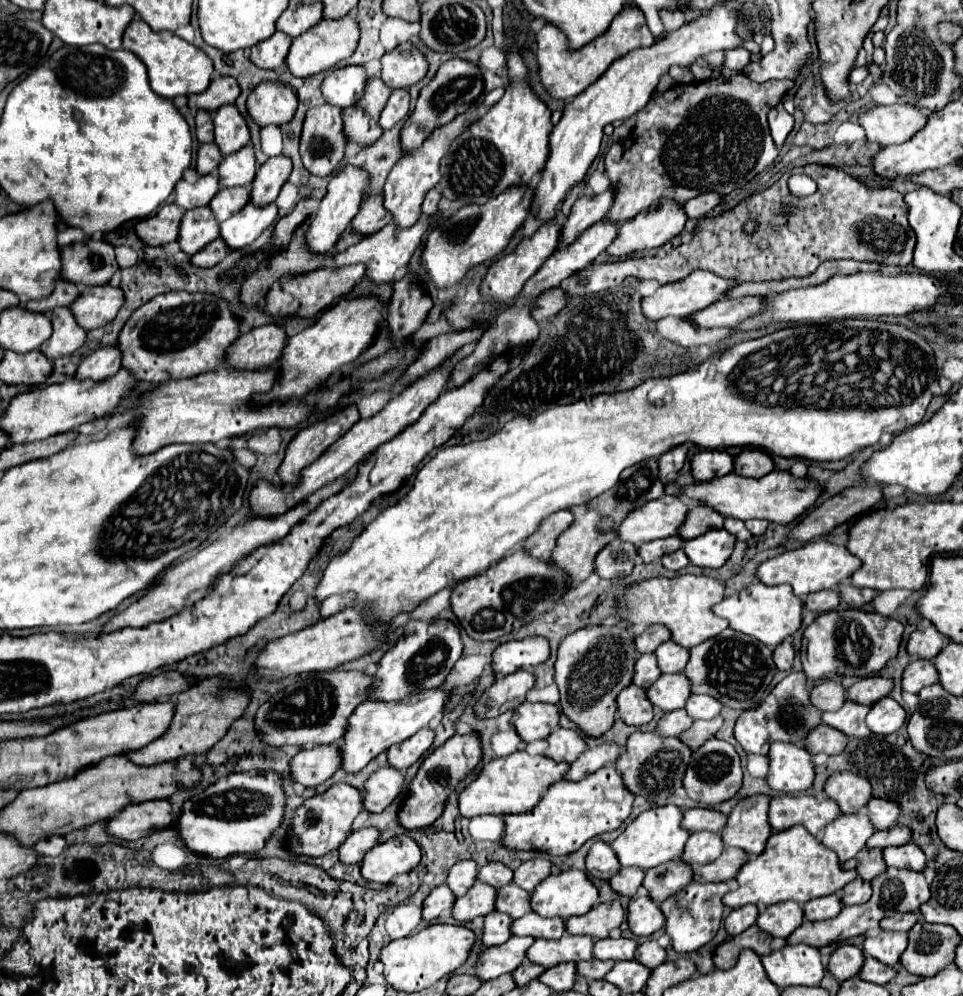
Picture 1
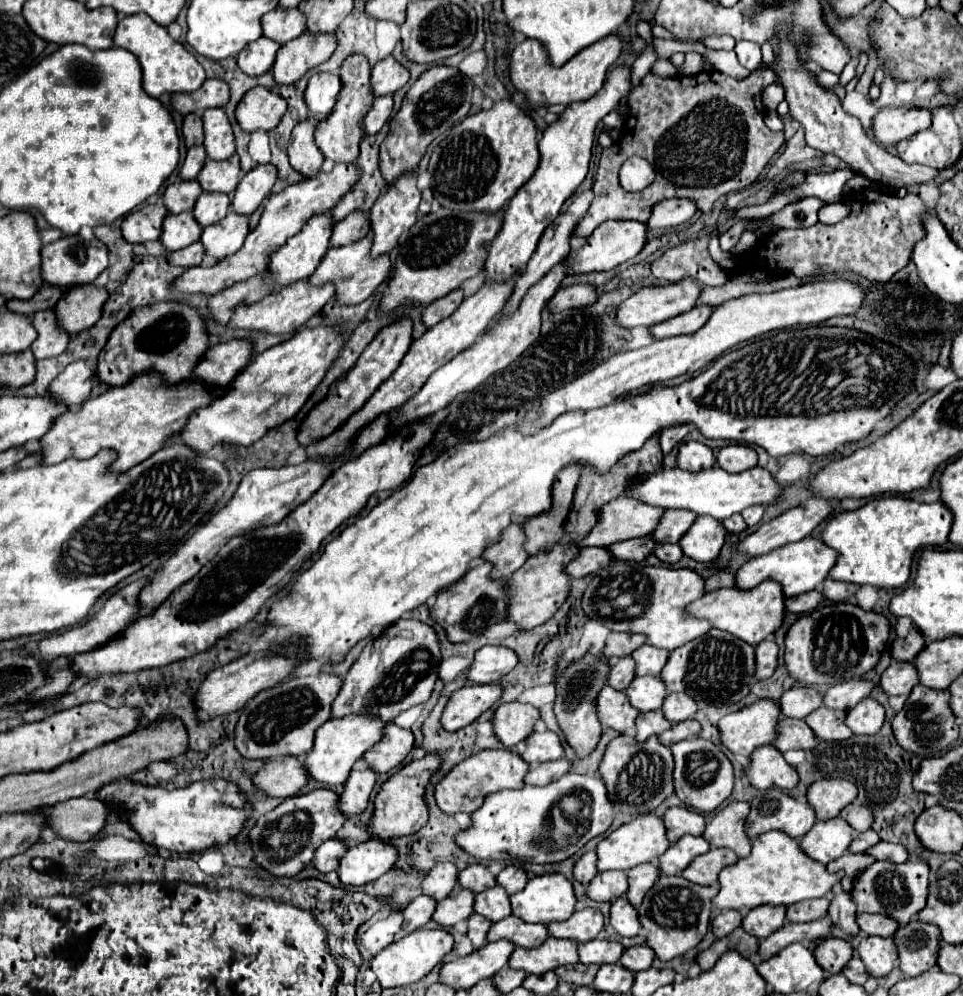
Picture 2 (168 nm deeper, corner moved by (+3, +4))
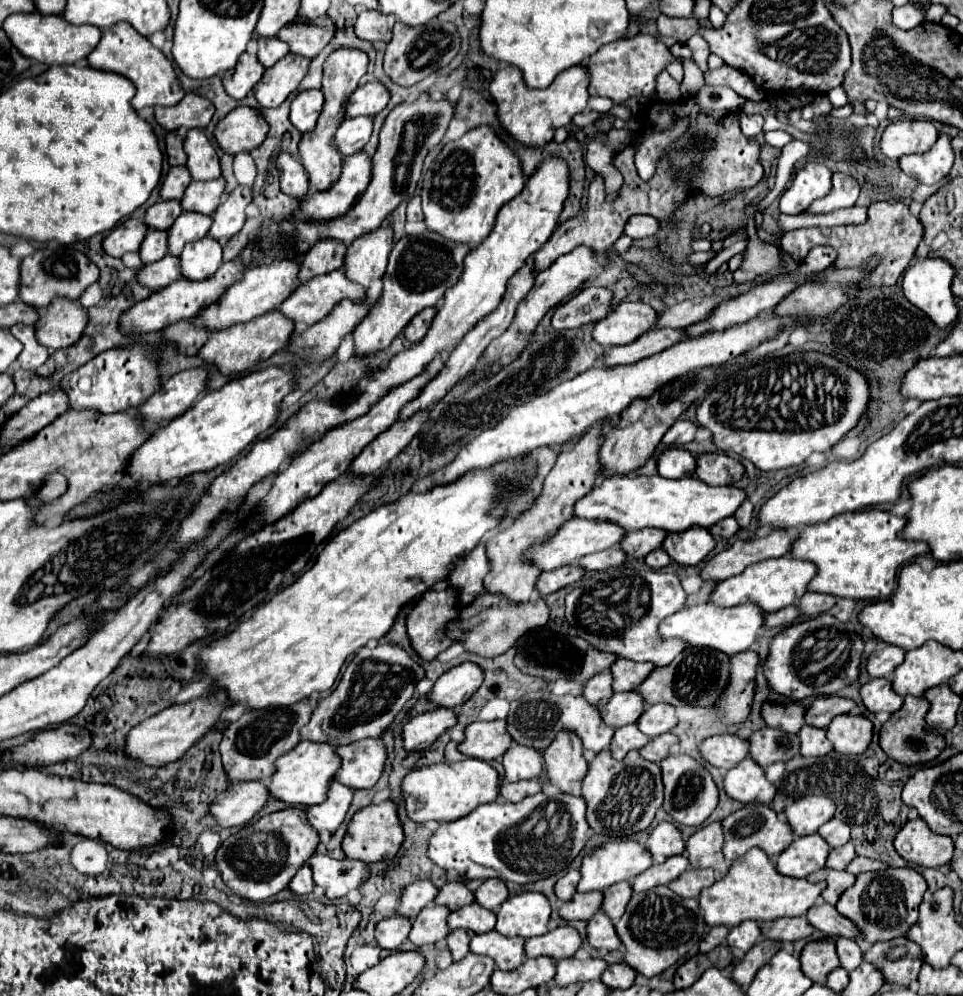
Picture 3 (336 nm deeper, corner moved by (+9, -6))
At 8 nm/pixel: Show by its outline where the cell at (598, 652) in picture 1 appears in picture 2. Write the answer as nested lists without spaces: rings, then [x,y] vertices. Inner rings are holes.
[[[585,653],[581,659],[569,661],[567,667],[559,667],[555,673],[555,689],[557,689],[555,715],[557,715],[557,721],[567,737],[567,743],[577,751],[579,757],[589,755],[601,739],[603,729],[601,729],[601,723],[597,717],[595,697],[605,687],[609,669],[611,669],[609,663],[601,655],[593,657],[591,653]]]

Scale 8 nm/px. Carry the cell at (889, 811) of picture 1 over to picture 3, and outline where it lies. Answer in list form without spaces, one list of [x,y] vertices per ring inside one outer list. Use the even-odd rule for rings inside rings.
[[[831,819],[827,821],[825,825],[821,825],[817,829],[817,833],[831,845],[831,847],[841,847],[849,841],[851,837],[851,829],[849,825],[845,825],[843,821],[837,821],[837,819]]]

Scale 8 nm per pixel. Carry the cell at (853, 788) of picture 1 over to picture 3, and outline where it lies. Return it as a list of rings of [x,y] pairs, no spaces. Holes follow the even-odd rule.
[[[817,795],[803,797],[795,801],[791,807],[785,807],[787,823],[793,835],[797,837],[817,833],[817,829],[823,823],[827,823],[833,817],[833,813],[835,813],[833,801],[829,801],[829,797],[817,797]]]

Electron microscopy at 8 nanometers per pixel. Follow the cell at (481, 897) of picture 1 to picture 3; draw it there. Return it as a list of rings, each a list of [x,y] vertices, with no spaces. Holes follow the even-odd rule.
[[[435,903],[425,905],[425,909],[421,909],[421,913],[413,919],[409,941],[415,947],[421,947],[445,939],[449,935],[447,915],[449,909],[445,909],[443,905],[435,905]]]

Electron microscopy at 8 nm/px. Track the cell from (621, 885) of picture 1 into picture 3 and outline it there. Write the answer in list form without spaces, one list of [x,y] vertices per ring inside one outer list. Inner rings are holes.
[[[575,893],[567,903],[561,905],[559,917],[565,921],[593,917],[595,911],[601,909],[601,893]]]

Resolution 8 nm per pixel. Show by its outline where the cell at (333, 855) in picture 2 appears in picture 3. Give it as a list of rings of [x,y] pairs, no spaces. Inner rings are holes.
[[[303,865],[297,873],[295,873],[295,877],[291,879],[291,883],[289,883],[289,891],[293,893],[293,895],[307,895],[307,893],[311,893],[313,891],[313,879],[311,879],[311,873],[309,873],[309,865]]]

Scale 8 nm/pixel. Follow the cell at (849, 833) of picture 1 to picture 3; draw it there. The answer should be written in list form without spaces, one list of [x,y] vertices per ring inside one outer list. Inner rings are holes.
[[[817,835],[797,837],[777,859],[775,869],[787,877],[807,877],[809,873],[825,867],[829,845]]]

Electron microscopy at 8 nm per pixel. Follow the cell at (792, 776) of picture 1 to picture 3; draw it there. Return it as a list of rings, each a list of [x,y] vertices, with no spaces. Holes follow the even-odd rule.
[[[745,757],[725,773],[723,789],[741,803],[771,803],[775,797],[775,785],[767,781],[763,769],[751,757]]]

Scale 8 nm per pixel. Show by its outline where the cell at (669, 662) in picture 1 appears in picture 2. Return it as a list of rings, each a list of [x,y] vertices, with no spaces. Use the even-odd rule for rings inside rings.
[[[643,645],[633,651],[633,659],[637,661],[637,675],[659,675],[665,667],[669,651]]]

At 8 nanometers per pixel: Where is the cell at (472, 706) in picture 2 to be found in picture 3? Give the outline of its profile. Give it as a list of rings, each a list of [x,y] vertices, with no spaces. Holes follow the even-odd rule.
[[[435,709],[413,717],[403,725],[401,737],[407,751],[421,751],[429,747],[443,731],[457,723],[457,715],[451,709]]]

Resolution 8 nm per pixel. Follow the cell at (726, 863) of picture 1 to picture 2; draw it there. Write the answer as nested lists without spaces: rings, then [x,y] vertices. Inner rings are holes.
[[[709,849],[691,861],[691,865],[683,871],[683,877],[697,885],[715,885],[721,869],[733,865],[737,859],[739,857],[731,849]]]

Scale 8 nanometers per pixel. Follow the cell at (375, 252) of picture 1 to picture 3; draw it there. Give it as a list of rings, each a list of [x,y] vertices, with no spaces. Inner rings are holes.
[[[343,271],[313,277],[307,285],[299,285],[279,307],[279,311],[295,325],[313,325],[329,315],[341,299],[359,301],[365,297],[361,285],[347,281]]]

